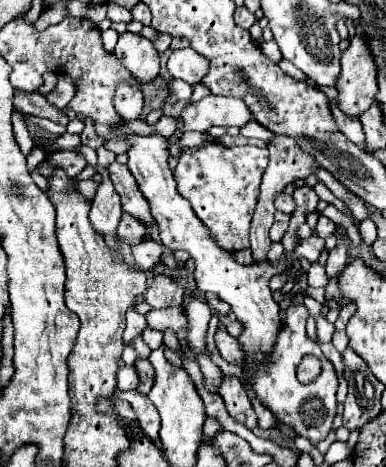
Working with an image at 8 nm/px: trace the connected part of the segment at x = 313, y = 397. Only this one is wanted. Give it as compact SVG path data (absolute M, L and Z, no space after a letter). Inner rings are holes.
M291 304L285 310L285 314L287 314L287 320L279 328L273 352L265 354L265 362L251 366L251 384L253 384L255 394L261 400L261 404L267 410L271 410L273 416L281 424L293 428L299 436L307 438L313 446L317 446L321 440L327 438L327 434L331 432L333 420L337 416L335 392L337 392L339 382L337 382L333 364L323 356L319 344L313 342L305 332L305 322L309 318L307 308L303 304ZM305 354L317 356L323 366L323 374L319 374L319 378L313 380L311 384L301 384L297 380L297 366Z

